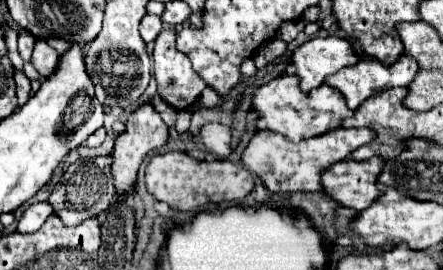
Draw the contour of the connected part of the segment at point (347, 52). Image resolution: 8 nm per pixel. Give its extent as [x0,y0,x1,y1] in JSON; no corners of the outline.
[292,37,362,91]

